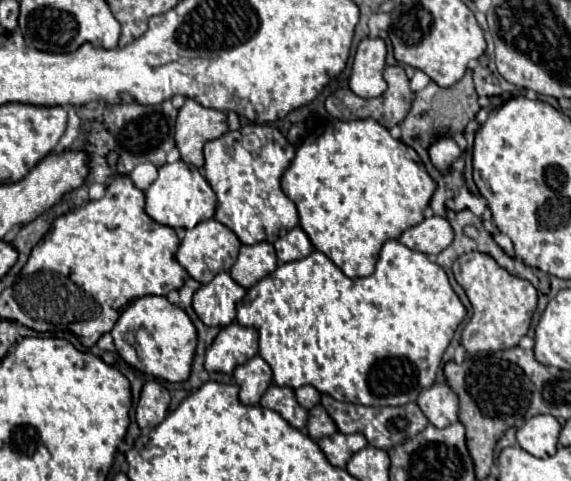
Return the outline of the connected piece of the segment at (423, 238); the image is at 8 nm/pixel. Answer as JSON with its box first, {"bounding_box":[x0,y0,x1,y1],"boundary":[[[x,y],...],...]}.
{"bounding_box":[399,216,453,256],"boundary":[[[431,216],[431,218],[425,218],[421,224],[405,230],[399,242],[427,256],[437,256],[453,242],[453,228],[445,218]]]}

